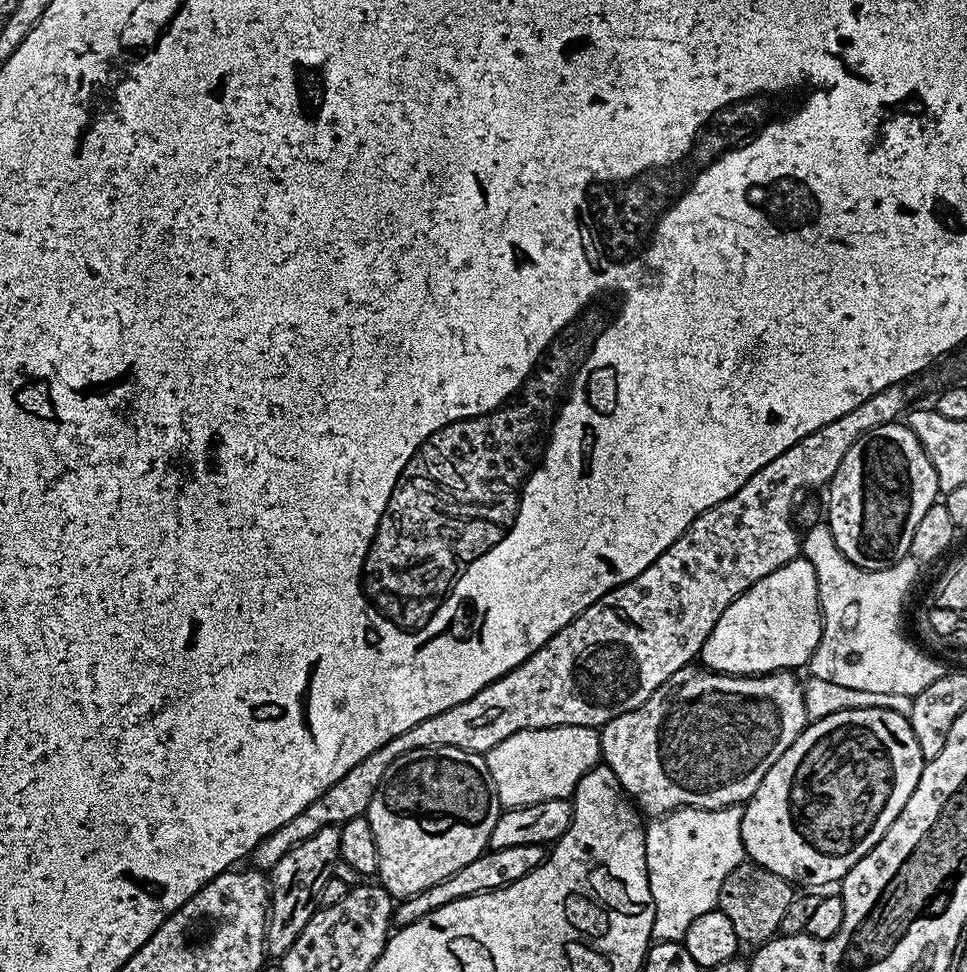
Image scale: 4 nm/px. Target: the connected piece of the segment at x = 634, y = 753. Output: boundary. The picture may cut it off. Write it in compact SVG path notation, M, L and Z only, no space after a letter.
M689 666L678 670L670 674L670 678L666 678L666 682L662 682L662 686L658 686L658 690L654 690L654 694L646 698L646 702L642 702L642 706L626 714L618 714L618 718L610 718L610 722L602 725L599 733L603 763L608 764L610 770L614 770L614 778L618 778L618 782L634 801L637 809L644 814L649 812L649 817L652 818L666 816L679 808L731 808L743 805L752 797L754 790L758 790L762 778L766 778L766 770L770 770L770 766L774 766L774 762L778 762L778 758L786 754L786 750L799 738L809 723L804 705L804 684L792 676L795 675L791 671L767 672L765 676L727 676L721 672L709 672L703 666Z

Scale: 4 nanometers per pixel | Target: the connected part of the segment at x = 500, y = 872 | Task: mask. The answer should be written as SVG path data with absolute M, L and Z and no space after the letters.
M543 844L510 846L502 850L483 852L481 856L474 858L474 862L470 862L468 865L462 866L462 870L450 874L450 878L446 878L418 894L403 897L393 907L392 923L397 929L402 929L422 918L426 918L431 912L446 906L450 902L458 902L458 898L470 898L474 894L493 892L506 887L508 884L518 882L518 878L526 878L526 874L530 874L530 870L537 868L544 861L545 855L546 848Z

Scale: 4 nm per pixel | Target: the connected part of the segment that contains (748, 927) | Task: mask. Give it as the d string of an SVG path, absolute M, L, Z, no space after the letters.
M745 862L726 874L726 882L722 882L718 910L726 914L726 918L730 918L734 934L739 940L745 945L759 946L780 932L782 917L793 898L794 888L789 880L762 866Z

